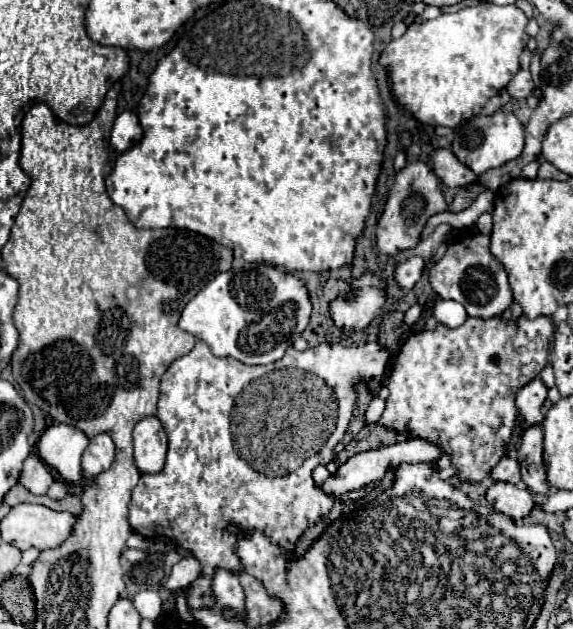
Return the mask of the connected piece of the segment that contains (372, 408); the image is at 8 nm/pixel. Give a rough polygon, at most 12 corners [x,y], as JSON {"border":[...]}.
{"border":[[380,396],[366,410],[366,424],[378,422],[386,400]]}

